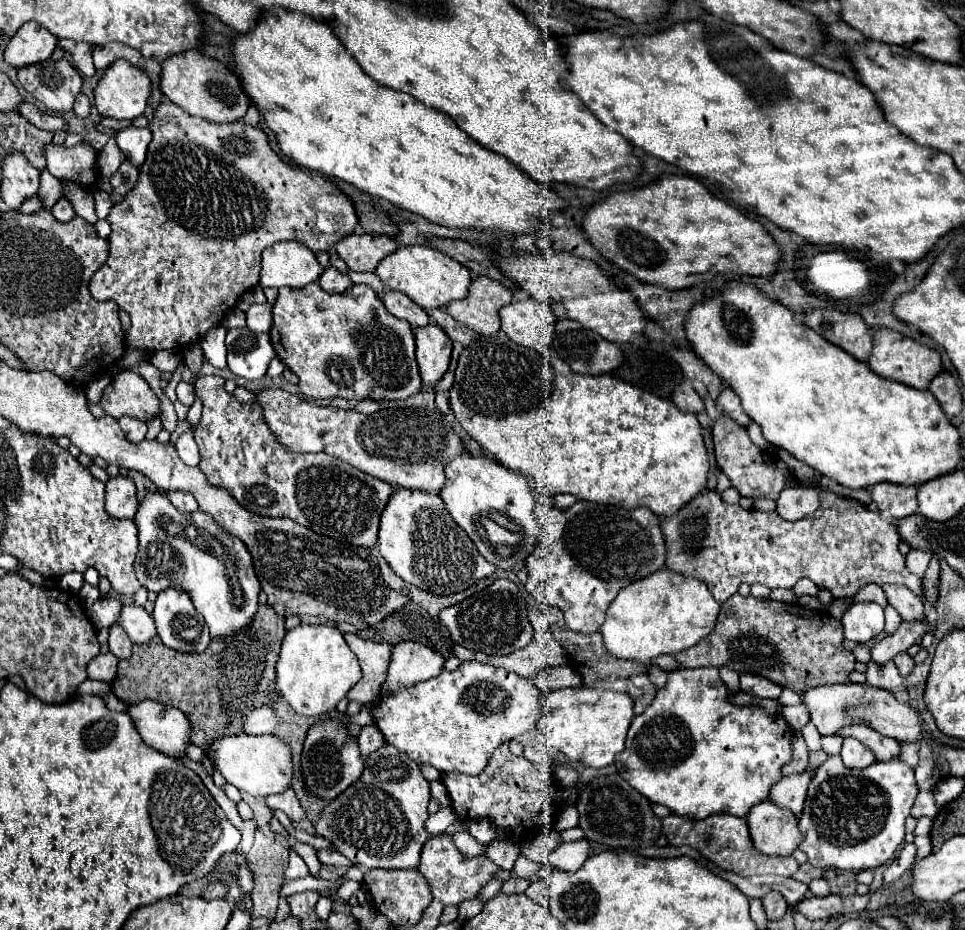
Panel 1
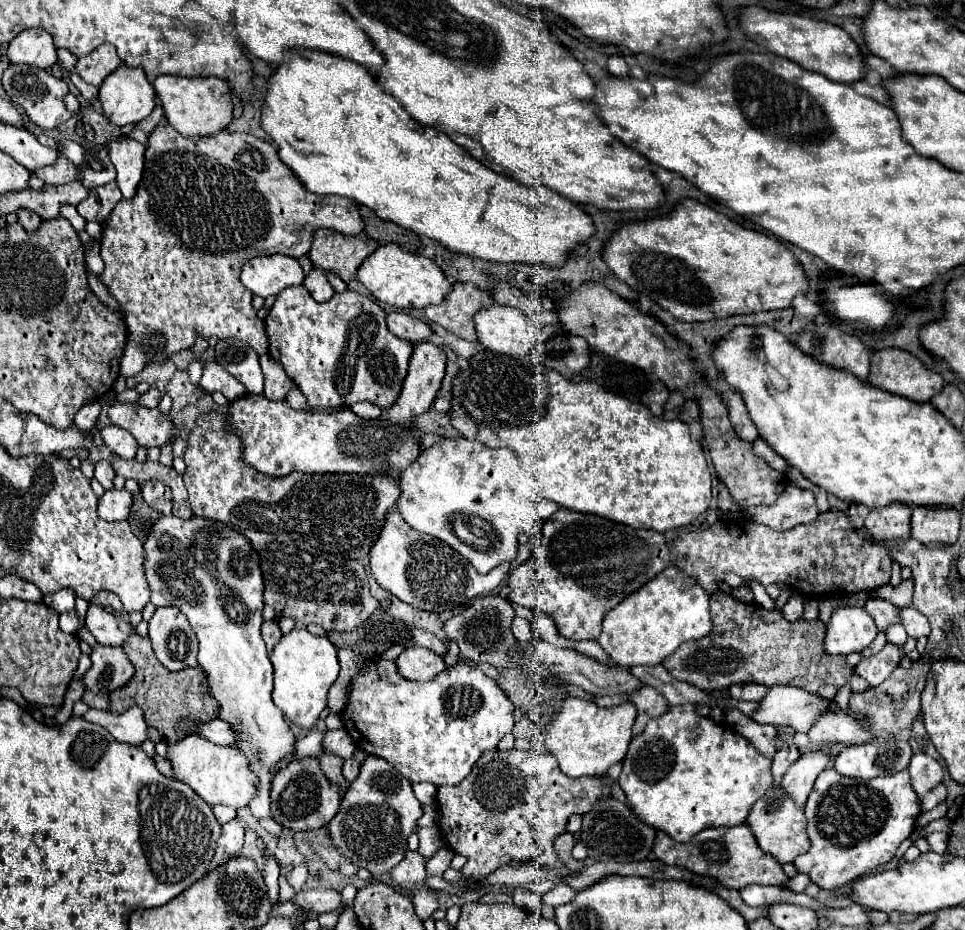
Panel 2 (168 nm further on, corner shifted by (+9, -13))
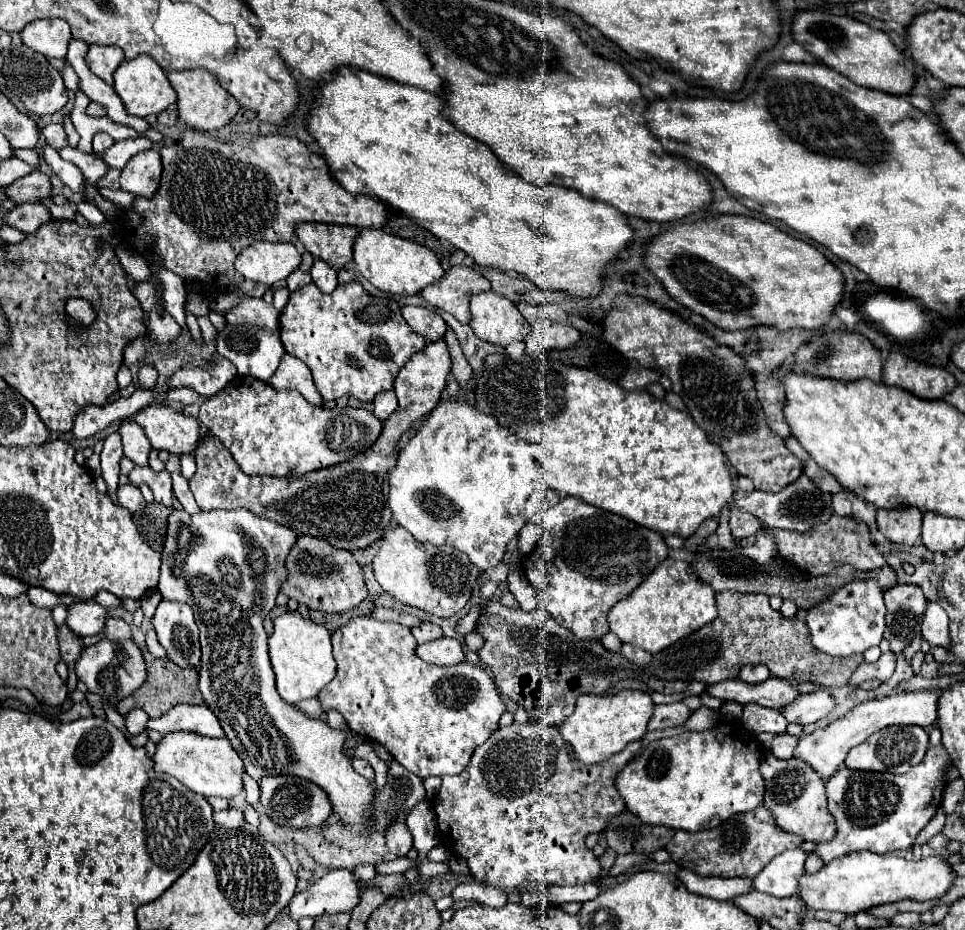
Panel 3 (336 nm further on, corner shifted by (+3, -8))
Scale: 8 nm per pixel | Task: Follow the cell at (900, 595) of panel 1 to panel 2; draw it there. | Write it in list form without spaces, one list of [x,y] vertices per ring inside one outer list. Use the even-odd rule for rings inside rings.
[[[903,608],[901,610],[901,624],[905,626],[905,630],[911,638],[929,636],[929,632],[931,632],[927,616],[921,614],[917,608]]]

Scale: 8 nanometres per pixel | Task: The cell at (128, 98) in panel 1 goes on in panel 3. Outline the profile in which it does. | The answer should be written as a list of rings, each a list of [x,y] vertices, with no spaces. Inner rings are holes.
[[[139,55],[137,59],[131,59],[131,61],[123,61],[115,75],[113,75],[115,83],[113,83],[113,89],[115,93],[121,97],[123,105],[125,105],[125,111],[133,117],[147,117],[147,115],[157,115],[161,111],[165,111],[169,105],[175,103],[177,95],[175,91],[171,89],[163,69],[147,55]]]

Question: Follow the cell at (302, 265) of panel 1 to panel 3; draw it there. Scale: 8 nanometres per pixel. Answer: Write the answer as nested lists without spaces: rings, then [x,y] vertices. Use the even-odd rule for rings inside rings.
[[[257,241],[247,247],[237,259],[235,269],[251,281],[273,285],[287,279],[301,265],[301,253],[293,243],[267,243]]]

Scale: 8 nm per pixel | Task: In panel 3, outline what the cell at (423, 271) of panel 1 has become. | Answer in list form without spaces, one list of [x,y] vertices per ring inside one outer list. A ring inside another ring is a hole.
[[[361,229],[353,245],[353,261],[371,285],[391,295],[417,295],[445,275],[441,261],[433,251],[419,243],[385,233],[383,229]]]

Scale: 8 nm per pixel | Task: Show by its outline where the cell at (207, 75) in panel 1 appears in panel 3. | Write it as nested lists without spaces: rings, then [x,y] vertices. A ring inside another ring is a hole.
[[[191,69],[191,71],[173,71],[167,73],[167,79],[171,87],[177,93],[177,113],[179,121],[197,129],[197,131],[215,131],[225,127],[235,113],[239,111],[239,103],[233,95],[229,95],[223,87],[219,87],[219,81],[213,73],[207,69]]]

